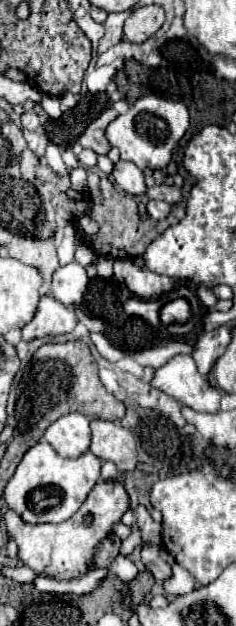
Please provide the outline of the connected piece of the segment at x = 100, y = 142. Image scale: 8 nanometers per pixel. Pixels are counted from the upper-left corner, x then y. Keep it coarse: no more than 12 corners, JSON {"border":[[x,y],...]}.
{"border":[[108,108],[80,136],[82,148],[108,154],[104,130],[118,112]]}

